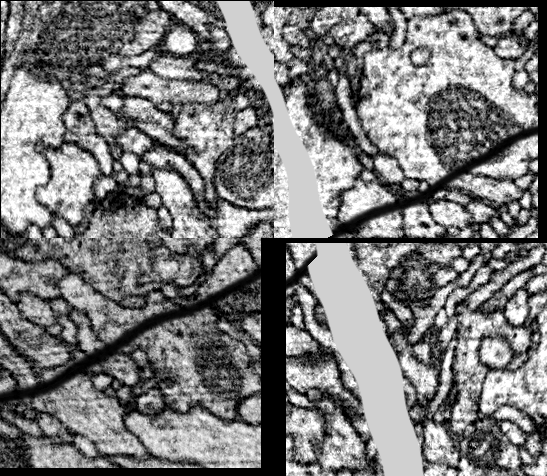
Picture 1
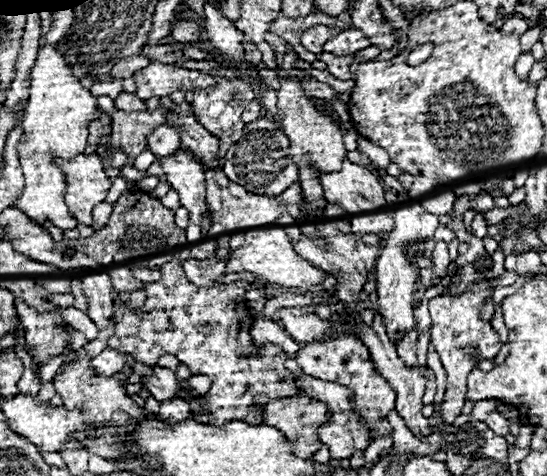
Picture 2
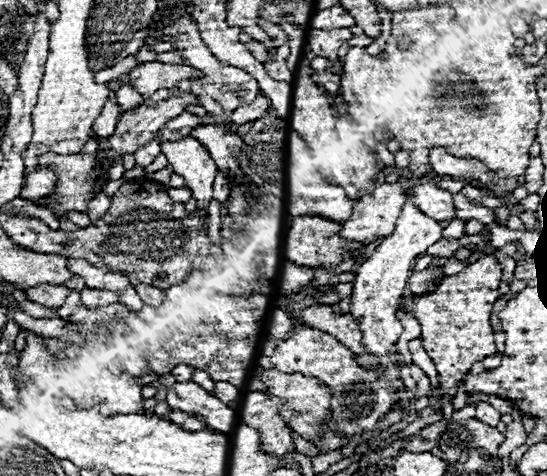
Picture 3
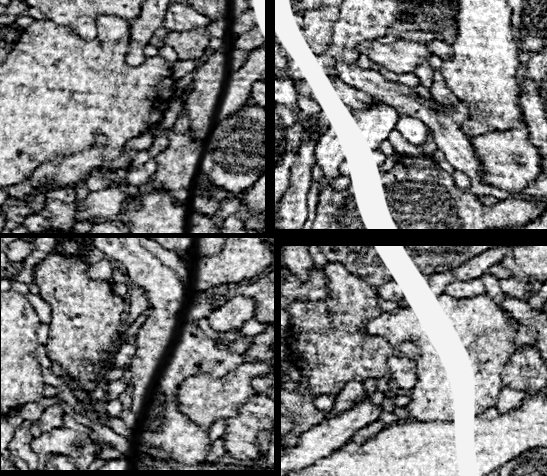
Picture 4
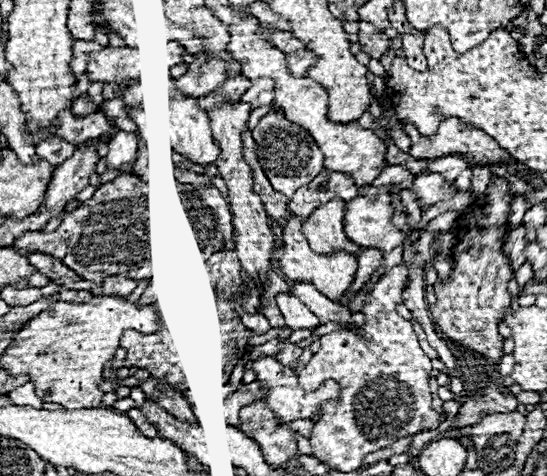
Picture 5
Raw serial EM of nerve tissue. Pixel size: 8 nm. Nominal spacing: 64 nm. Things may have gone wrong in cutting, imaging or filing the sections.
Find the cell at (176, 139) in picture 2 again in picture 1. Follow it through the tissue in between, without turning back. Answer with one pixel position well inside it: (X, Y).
(135, 141)

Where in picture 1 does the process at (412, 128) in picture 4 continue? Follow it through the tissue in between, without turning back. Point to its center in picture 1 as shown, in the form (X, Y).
(130, 163)

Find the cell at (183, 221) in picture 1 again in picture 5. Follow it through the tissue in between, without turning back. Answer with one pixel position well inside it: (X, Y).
(185, 127)

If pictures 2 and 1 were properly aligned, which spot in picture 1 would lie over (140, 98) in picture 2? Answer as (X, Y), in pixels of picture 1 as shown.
(124, 99)

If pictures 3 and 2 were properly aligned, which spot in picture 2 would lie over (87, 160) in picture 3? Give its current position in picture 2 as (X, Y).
(84, 164)

